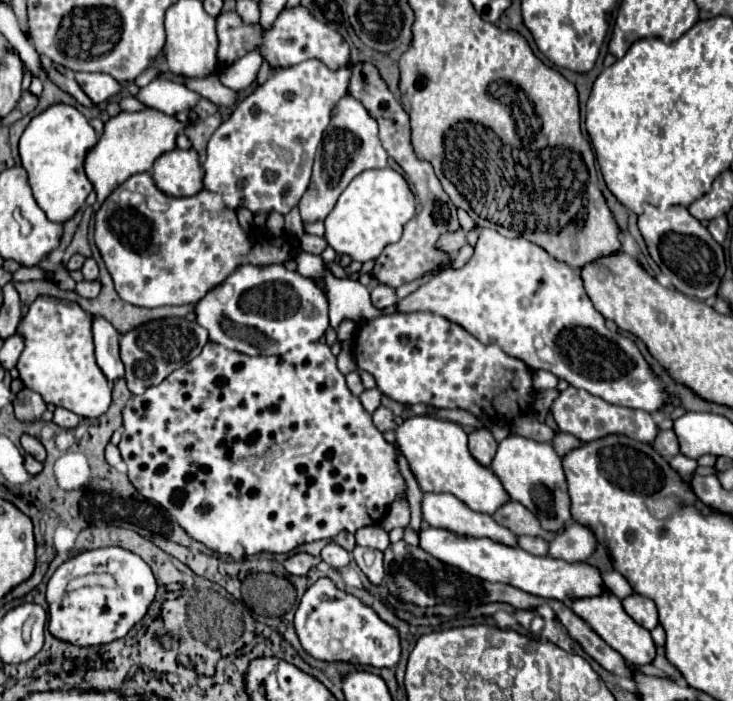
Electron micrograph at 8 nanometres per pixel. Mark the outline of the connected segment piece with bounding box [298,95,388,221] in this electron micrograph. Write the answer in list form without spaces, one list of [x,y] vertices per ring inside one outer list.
[[[350,95],[342,97],[336,103],[336,109],[332,109],[332,121],[328,129],[324,131],[324,139],[320,143],[320,149],[316,151],[314,171],[310,189],[300,199],[300,215],[304,221],[316,221],[326,219],[326,215],[336,205],[340,193],[348,187],[348,183],[366,169],[380,169],[388,165],[388,153],[382,147],[378,139],[378,125],[368,115],[364,105]]]

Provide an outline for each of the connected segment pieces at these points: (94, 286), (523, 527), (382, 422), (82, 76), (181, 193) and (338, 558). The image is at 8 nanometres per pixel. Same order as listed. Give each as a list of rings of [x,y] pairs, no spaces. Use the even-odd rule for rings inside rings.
[[[83,280],[76,283],[75,289],[80,296],[88,299],[93,299],[98,296],[101,289],[101,284],[97,280],[92,282]]]
[[[510,501],[504,507],[500,507],[494,513],[494,521],[498,525],[504,525],[516,535],[534,535],[546,541],[552,541],[552,537],[556,537],[556,533],[548,533],[546,529],[540,529],[538,517],[534,513],[528,513],[528,509],[524,509],[524,505],[520,505],[518,501]]]
[[[378,407],[376,411],[374,411],[374,425],[382,431],[382,433],[386,433],[386,431],[394,431],[396,429],[396,423],[394,423],[394,413],[388,409],[388,407]]]
[[[76,73],[74,79],[82,87],[82,91],[92,99],[92,103],[106,103],[122,89],[118,81],[114,77],[108,77],[106,73]]]
[[[174,149],[160,155],[152,169],[154,183],[170,197],[190,197],[204,189],[204,169],[194,149]]]
[[[330,541],[330,543],[322,549],[322,559],[324,559],[328,565],[332,565],[334,569],[340,569],[340,567],[346,567],[346,565],[350,563],[350,553],[348,553],[344,547],[340,547],[340,545],[336,545],[334,541]]]

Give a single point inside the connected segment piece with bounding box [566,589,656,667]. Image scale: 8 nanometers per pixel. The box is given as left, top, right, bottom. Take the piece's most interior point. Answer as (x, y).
(604, 613)

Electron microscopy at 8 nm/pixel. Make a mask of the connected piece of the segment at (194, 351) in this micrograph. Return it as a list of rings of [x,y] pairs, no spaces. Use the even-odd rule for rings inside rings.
[[[172,317],[148,321],[120,337],[120,357],[124,353],[126,383],[134,395],[142,395],[148,387],[162,383],[172,371],[184,367],[192,357],[196,357],[208,341],[208,333],[198,323]]]

